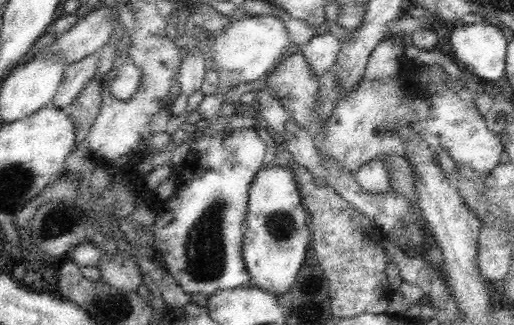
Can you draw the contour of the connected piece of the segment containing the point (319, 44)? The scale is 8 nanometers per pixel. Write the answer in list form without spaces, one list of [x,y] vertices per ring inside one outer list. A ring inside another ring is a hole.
[[[329,32],[321,36],[314,35],[303,47],[305,61],[318,78],[335,67],[341,44],[341,40]]]

